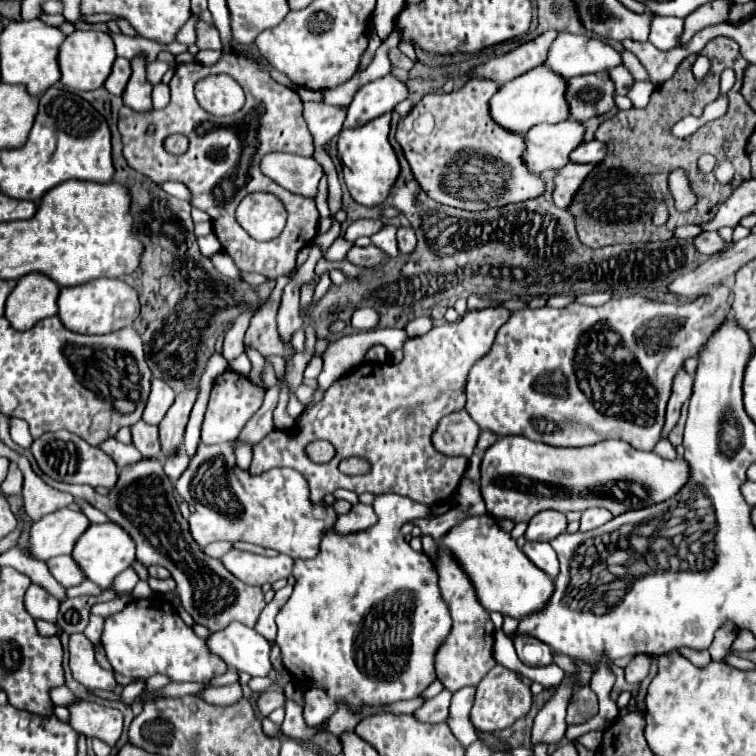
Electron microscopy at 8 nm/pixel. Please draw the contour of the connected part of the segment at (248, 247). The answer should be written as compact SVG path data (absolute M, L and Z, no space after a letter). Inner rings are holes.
M224 53L214 65L206 67L200 63L184 63L176 67L176 73L170 81L172 99L168 107L152 113L134 113L132 109L122 107L118 117L118 131L122 135L122 153L132 169L150 177L154 183L162 185L164 181L182 181L194 195L192 205L206 211L212 217L212 227L222 243L224 251L234 259L236 267L244 273L262 273L270 279L288 275L296 267L296 253L306 247L318 227L318 209L314 199L304 195L290 193L280 187L276 181L266 177L260 171L260 161L268 153L294 153L294 155L312 155L312 135L304 121L304 105L300 95L290 87L278 87L266 71L262 71L252 59L228 59ZM226 73L234 77L240 87L246 91L244 107L232 117L214 117L200 109L194 97L196 81L212 75ZM154 123L154 133L148 133L148 125ZM182 133L190 139L190 147L184 155L168 155L162 147L162 141L172 135ZM256 191L266 191L276 195L284 209L288 211L288 223L272 241L260 243L254 241L236 221L238 203Z

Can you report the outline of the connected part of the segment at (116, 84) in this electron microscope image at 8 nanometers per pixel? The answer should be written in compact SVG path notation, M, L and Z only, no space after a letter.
M116 59L114 61L114 67L112 67L112 73L108 75L104 87L112 93L112 95L122 95L122 91L126 89L126 83L132 75L132 67L130 67L130 61L126 59Z

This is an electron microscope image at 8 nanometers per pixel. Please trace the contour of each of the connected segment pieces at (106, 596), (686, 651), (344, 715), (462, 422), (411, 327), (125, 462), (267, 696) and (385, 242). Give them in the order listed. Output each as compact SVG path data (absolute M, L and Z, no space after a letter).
M106 589L102 595L98 597L74 597L74 599L66 599L60 605L58 611L58 619L56 623L62 627L62 631L66 633L82 633L88 625L88 613L90 607L94 603L102 603L102 601L110 601L112 597L116 597L116 593L112 589Z
M678 647L676 649L682 657L686 657L692 665L696 667L702 667L702 665L708 665L710 663L710 653L706 649L690 649L690 647Z
M340 709L338 715L334 715L330 721L326 721L324 731L330 731L338 741L342 739L342 733L352 731L358 725L360 717L354 717L354 713L350 713L348 709Z
M460 409L450 413L438 423L438 429L434 431L434 447L440 453L446 453L450 457L456 457L456 455L470 457L474 453L478 433L480 429L470 419L468 411Z
M420 317L420 319L412 319L404 325L404 331L410 335L410 337L416 337L416 335L422 335L426 331L432 329L432 321L428 317Z
M116 439L104 441L100 447L106 451L106 455L110 455L114 459L118 469L134 465L134 463L138 463L138 459L142 459L142 455L138 453L138 449L134 449L134 445L124 445Z
M268 689L264 693L260 693L260 697L256 699L256 705L258 705L258 711L262 717L268 717L274 709L278 707L284 707L284 693L282 691L276 691L276 689Z
M382 225L382 229L370 237L372 243L378 249L384 249L384 253L390 257L396 257L400 253L396 247L396 229L398 227L394 227L394 225Z

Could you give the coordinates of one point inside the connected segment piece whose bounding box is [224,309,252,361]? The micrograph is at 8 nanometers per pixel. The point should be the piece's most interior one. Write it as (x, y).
(234, 338)

